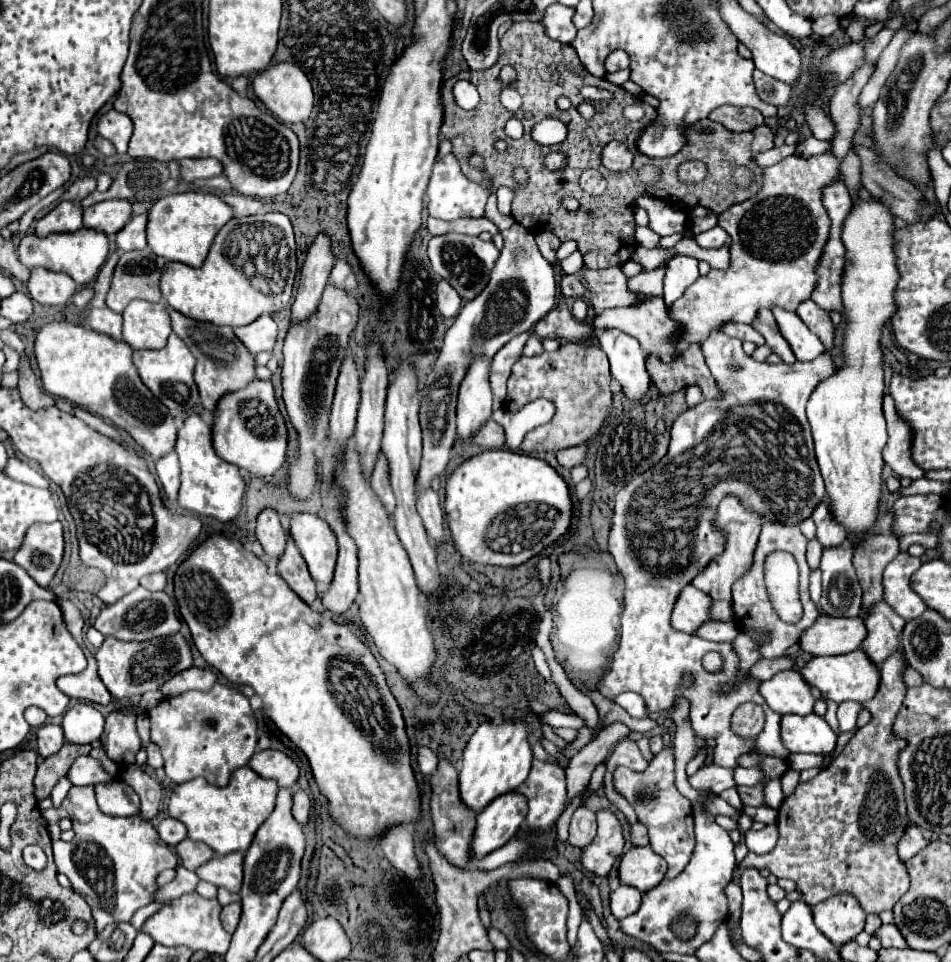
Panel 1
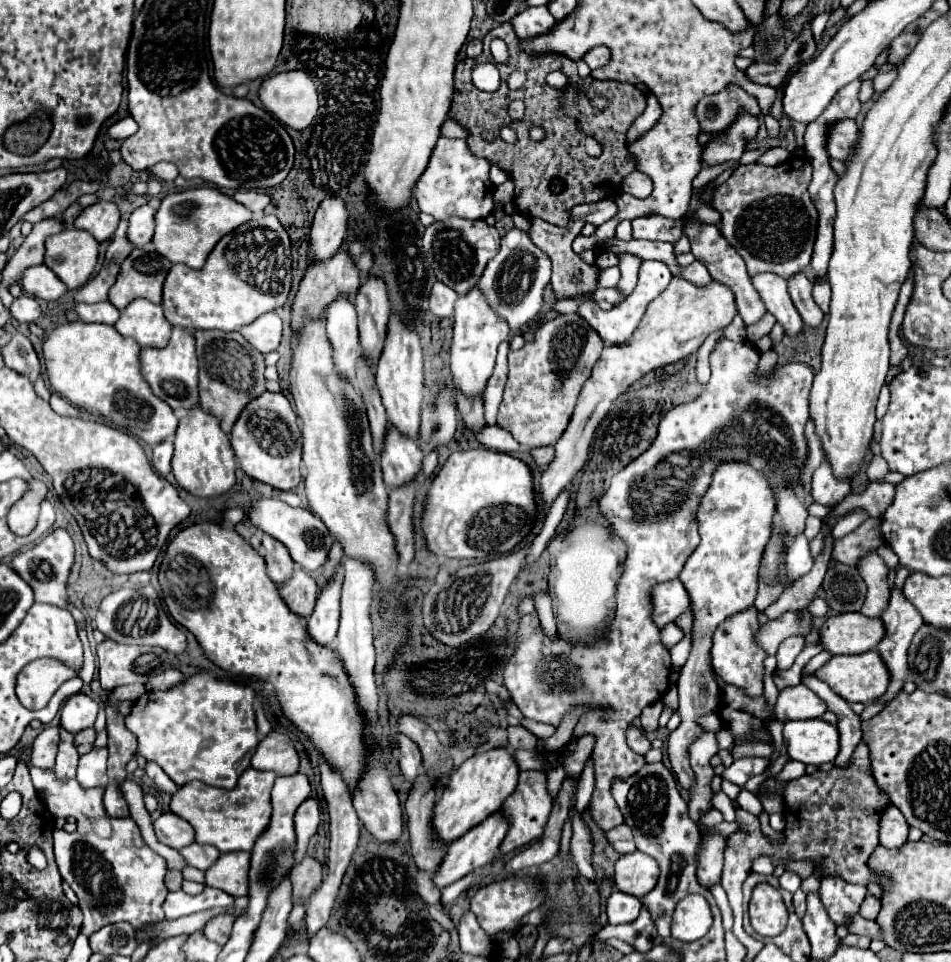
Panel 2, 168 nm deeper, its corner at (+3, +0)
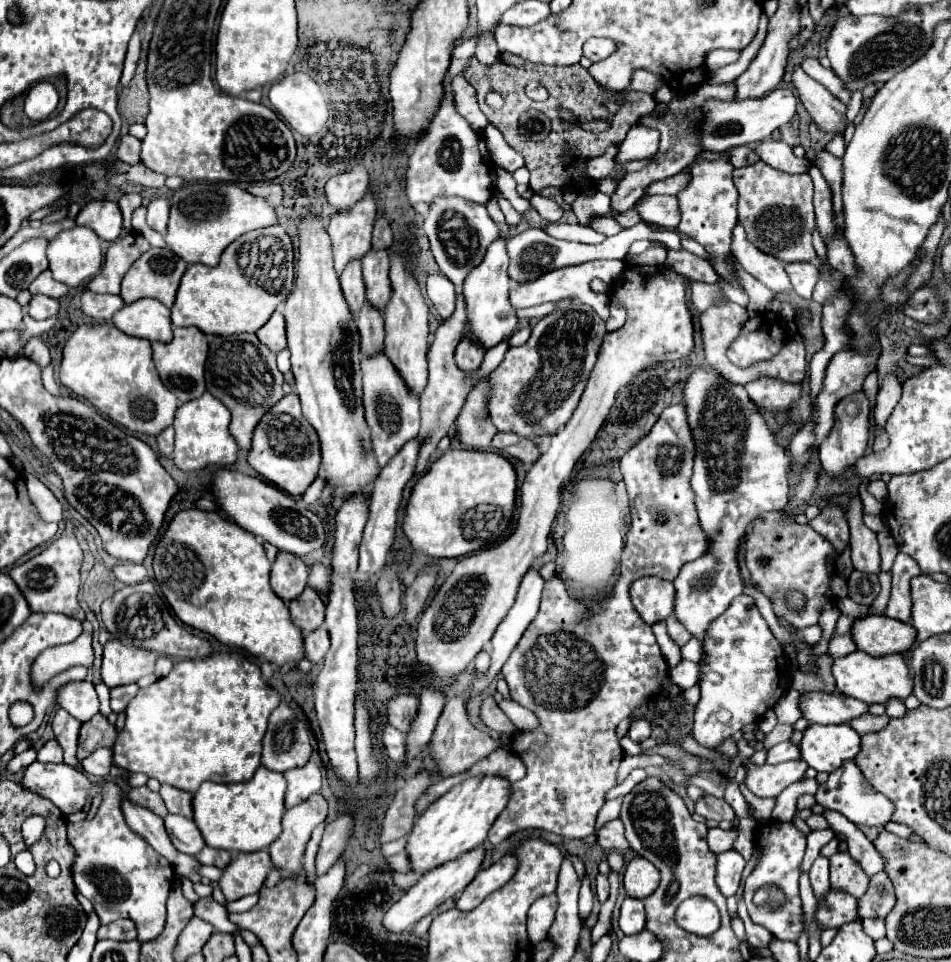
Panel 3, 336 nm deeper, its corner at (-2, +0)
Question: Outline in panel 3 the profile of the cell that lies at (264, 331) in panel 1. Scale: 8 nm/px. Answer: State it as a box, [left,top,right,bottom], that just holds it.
[257,311,287,353]

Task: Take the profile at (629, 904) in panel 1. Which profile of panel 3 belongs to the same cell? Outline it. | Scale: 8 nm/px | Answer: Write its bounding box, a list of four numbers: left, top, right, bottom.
[619,897,645,935]

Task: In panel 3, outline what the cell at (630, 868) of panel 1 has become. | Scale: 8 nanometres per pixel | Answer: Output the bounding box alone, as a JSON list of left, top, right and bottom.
[623,857,659,899]

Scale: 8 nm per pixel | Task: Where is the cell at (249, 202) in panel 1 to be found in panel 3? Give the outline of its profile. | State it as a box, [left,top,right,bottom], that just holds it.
[247,183,283,207]

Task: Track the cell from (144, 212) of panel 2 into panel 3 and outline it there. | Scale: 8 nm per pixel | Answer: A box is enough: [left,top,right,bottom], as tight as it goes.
[147,197,169,235]

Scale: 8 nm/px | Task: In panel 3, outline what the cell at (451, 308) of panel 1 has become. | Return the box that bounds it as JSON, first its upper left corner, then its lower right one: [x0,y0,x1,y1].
[427,275,457,317]

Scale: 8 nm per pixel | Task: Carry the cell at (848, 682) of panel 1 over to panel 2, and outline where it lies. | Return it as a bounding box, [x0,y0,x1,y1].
[816,651,890,703]

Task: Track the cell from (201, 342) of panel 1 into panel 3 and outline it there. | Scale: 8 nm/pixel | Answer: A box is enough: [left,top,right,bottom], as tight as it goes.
[207,335,283,449]

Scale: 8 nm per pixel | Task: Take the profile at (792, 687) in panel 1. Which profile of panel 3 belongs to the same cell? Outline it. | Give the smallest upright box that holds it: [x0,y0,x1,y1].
[799,691,867,725]

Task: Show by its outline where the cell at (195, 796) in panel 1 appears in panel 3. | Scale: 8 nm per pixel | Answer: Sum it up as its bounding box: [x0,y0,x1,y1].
[193,767,285,853]

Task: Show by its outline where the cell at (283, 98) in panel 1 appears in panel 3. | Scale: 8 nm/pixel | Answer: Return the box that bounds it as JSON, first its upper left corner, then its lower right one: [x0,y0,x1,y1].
[269,73,329,137]

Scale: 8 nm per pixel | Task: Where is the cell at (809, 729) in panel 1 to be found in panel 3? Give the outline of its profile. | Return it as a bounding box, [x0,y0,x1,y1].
[799,725,861,771]

